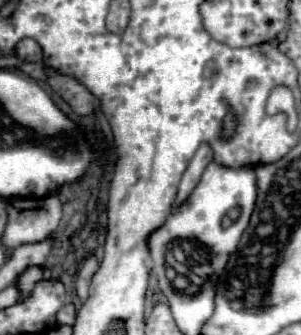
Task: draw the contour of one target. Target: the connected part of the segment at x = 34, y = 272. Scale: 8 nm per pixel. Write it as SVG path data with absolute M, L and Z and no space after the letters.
M31 266L29 270L25 270L25 272L19 276L19 282L17 282L17 286L19 286L19 290L21 290L21 296L27 296L41 278L43 278L43 268Z

